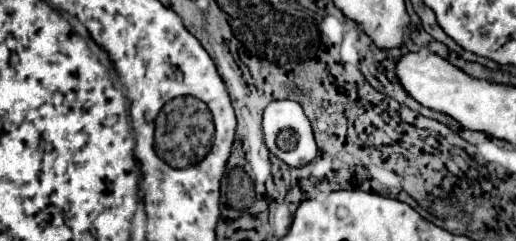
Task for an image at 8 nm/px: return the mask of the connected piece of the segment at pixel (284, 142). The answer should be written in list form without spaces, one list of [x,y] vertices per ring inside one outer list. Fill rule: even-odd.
[[[276,100],[270,102],[264,110],[264,142],[268,150],[284,160],[290,168],[302,168],[308,162],[312,162],[318,154],[314,136],[312,136],[312,126],[310,120],[306,118],[302,106],[292,100]]]

